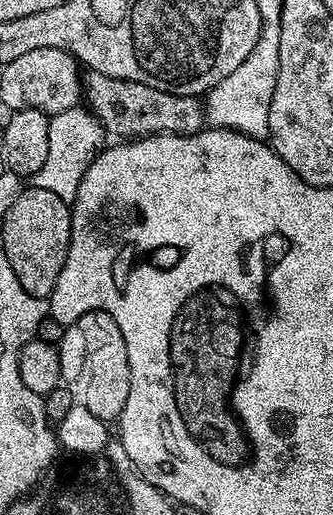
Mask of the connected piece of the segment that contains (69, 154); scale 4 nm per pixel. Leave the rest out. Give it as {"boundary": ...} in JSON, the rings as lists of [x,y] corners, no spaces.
{"boundary":[[[82,105],[53,113],[49,118],[47,160],[32,181],[38,187],[55,192],[66,204],[71,204],[79,190],[84,171],[102,151],[103,141],[108,134],[98,117]]]}

